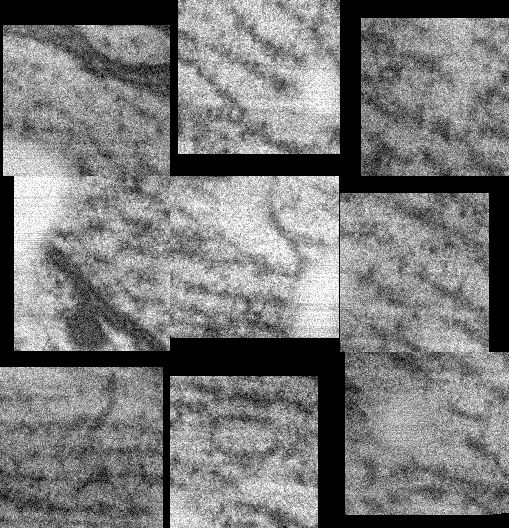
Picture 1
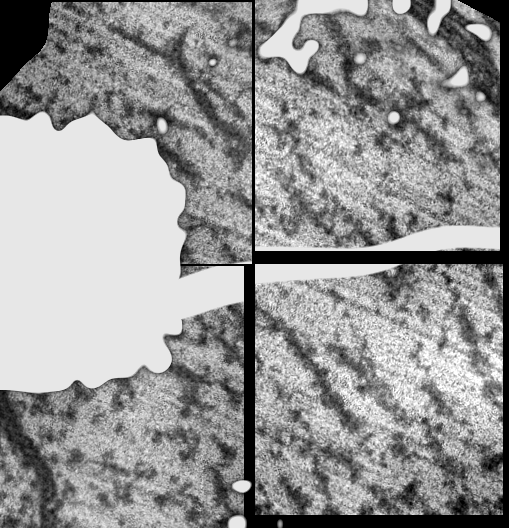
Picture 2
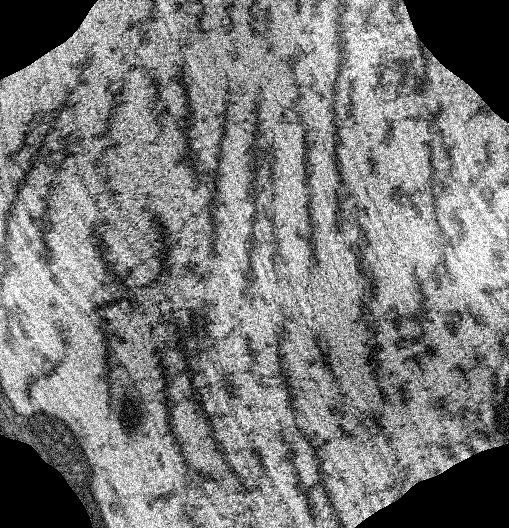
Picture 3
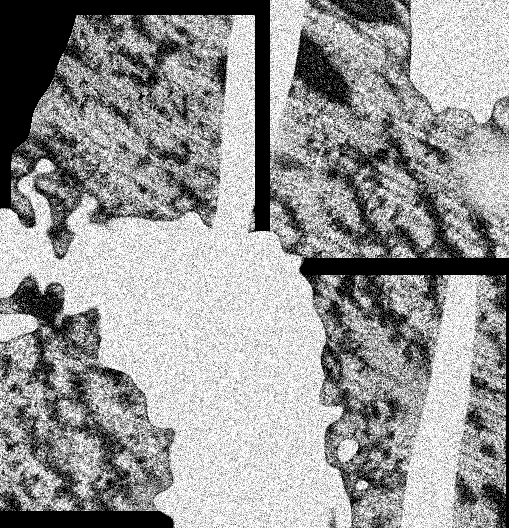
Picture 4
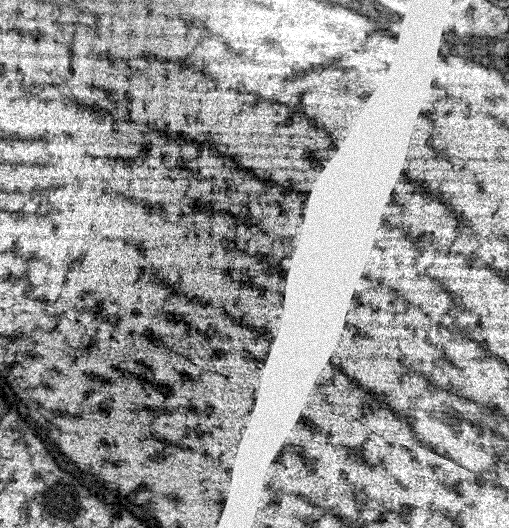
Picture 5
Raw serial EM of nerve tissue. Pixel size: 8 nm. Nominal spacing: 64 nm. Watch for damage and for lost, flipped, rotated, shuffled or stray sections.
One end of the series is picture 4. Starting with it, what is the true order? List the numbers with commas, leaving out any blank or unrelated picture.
4, 3, 1, 2, 5

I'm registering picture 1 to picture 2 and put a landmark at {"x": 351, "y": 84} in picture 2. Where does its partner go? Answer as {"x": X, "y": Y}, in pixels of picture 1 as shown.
{"x": 302, "y": 260}

